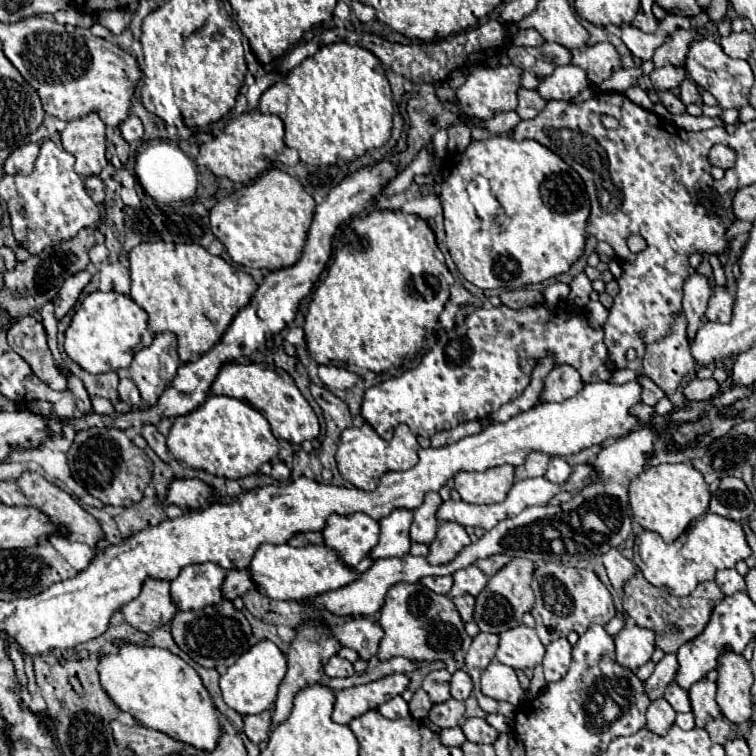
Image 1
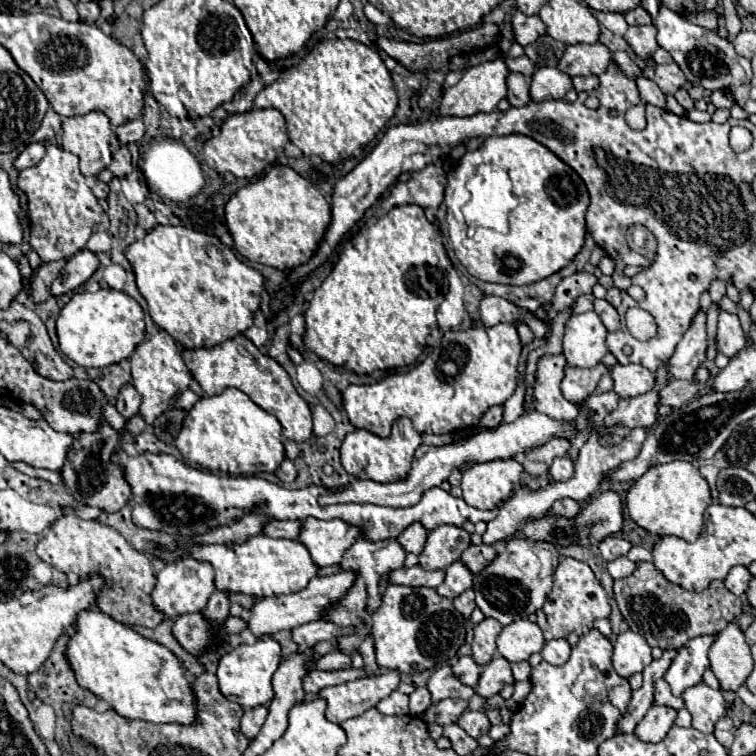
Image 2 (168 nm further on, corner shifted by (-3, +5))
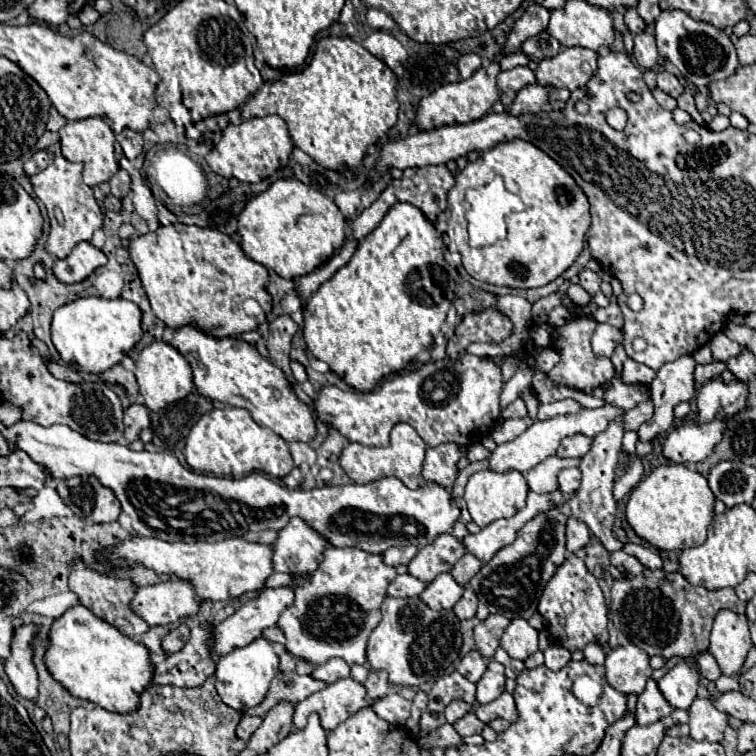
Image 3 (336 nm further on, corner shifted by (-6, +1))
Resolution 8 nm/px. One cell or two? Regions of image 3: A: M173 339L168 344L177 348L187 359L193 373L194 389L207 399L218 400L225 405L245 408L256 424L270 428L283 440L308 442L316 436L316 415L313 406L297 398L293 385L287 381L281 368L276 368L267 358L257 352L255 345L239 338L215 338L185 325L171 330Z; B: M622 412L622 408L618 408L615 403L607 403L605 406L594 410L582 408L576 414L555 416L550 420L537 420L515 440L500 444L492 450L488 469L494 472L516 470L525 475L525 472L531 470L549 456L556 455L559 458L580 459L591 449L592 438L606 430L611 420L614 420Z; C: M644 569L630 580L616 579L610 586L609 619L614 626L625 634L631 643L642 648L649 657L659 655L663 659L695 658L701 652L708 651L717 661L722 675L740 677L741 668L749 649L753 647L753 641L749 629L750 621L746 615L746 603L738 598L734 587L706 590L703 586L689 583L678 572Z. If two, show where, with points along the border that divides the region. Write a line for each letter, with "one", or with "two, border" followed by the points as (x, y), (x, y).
A: one
B: two, border (591, 439), (583, 433), (567, 435), (559, 443), (556, 454)
C: two, border (745, 613), (735, 612), (730, 608), (721, 609), (714, 616), (709, 633), (708, 650)

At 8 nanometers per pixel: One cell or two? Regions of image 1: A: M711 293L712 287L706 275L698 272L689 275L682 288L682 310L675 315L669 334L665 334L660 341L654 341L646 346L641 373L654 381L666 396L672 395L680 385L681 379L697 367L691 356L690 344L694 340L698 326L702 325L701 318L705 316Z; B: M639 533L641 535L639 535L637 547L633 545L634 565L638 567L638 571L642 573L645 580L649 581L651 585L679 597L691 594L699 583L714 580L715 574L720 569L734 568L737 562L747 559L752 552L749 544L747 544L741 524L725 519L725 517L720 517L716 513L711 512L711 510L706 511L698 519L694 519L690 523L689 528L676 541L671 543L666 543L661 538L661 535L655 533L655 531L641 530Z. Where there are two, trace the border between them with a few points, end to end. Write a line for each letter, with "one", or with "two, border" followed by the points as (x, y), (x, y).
A: two, border (682, 310), (687, 321), (687, 335), (691, 340)
B: one

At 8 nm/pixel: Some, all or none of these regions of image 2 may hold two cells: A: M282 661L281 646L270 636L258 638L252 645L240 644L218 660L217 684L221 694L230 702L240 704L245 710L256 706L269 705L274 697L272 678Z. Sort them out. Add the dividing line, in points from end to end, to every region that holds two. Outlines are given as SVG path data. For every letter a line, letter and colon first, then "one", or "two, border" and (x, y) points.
A: one

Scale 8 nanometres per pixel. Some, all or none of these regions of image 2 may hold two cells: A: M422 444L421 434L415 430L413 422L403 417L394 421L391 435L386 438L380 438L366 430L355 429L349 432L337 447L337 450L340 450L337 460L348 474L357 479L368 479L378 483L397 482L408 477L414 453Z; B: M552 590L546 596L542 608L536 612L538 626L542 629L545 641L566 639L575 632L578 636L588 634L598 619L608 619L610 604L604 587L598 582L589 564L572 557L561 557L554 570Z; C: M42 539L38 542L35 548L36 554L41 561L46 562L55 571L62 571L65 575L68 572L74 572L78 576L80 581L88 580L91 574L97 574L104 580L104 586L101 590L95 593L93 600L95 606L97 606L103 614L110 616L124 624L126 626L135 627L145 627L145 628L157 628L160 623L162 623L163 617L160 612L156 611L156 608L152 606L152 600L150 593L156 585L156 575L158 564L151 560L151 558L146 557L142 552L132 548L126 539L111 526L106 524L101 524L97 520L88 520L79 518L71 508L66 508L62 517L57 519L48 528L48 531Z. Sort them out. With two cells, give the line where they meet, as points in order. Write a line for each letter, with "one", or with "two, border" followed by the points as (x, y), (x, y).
A: one
B: one
C: one

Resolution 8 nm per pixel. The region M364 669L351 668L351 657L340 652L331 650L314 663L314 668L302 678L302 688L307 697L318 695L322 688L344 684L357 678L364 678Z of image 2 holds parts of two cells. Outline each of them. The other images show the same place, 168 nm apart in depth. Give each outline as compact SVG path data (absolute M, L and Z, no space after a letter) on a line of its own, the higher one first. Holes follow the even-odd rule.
M331 650L328 654L324 654L322 658L314 663L315 670L321 671L337 671L350 669L351 667L351 657L340 652L340 650Z
M309 668L309 672L302 678L302 688L307 697L318 695L322 688L334 686L337 684L344 684L357 678L364 678L366 672L364 669L344 669L337 671L321 671Z

